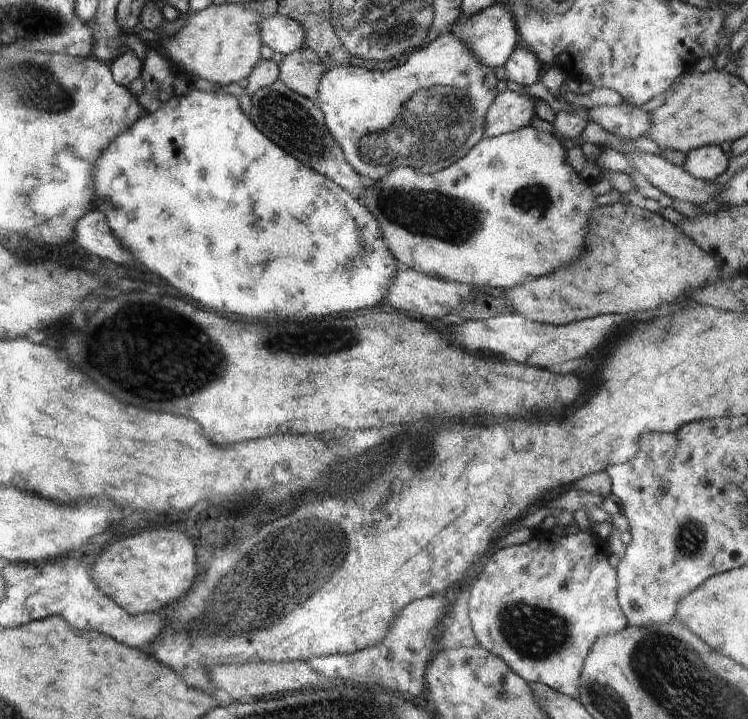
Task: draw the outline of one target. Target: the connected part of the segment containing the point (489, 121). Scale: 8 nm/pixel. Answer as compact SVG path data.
M507 89L499 92L487 110L485 136L497 137L527 127L536 118L534 97Z

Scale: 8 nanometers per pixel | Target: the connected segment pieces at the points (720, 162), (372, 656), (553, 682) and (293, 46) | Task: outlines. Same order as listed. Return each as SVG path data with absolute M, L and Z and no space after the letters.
M704 145L686 155L682 168L694 178L714 182L726 172L729 159L721 145Z
M442 594L436 598L414 600L414 602L410 602L410 606L406 606L398 614L398 618L394 618L392 624L389 624L385 638L377 642L377 645L359 650L356 654L312 658L312 660L308 660L308 663L312 669L325 678L352 680L352 684L360 682L364 686L372 686L372 688L390 686L390 690L396 690L400 694L418 696L422 690L427 688L425 670L438 649L437 628L448 607L446 596L442 597Z
M536 531L531 533L529 539L525 543L520 544L520 546L514 545L510 546L510 548L502 548L502 550L494 552L488 558L488 562L484 564L484 568L482 568L482 571L469 590L469 617L475 639L482 645L484 650L490 651L490 654L501 658L510 667L510 670L514 671L514 674L517 674L526 682L544 683L552 690L557 690L562 694L568 695L570 698L577 699L580 692L579 680L581 678L584 661L592 645L595 644L598 637L606 633L618 632L628 624L627 618L618 602L617 570L608 561L610 553L610 547L606 539L592 532L586 533L583 531L566 536L554 536L552 532Z
M276 14L261 20L261 39L274 52L289 55L305 46L305 30L298 21Z

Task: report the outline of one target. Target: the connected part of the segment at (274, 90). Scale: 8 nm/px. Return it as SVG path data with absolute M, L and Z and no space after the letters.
M280 79L258 90L251 98L252 108L248 118L263 135L266 135L266 138L302 164L327 176L359 202L363 202L360 198L369 181L359 175L347 160L344 160L345 154L340 145L334 142L332 133L327 129L325 116L317 102L290 90Z

